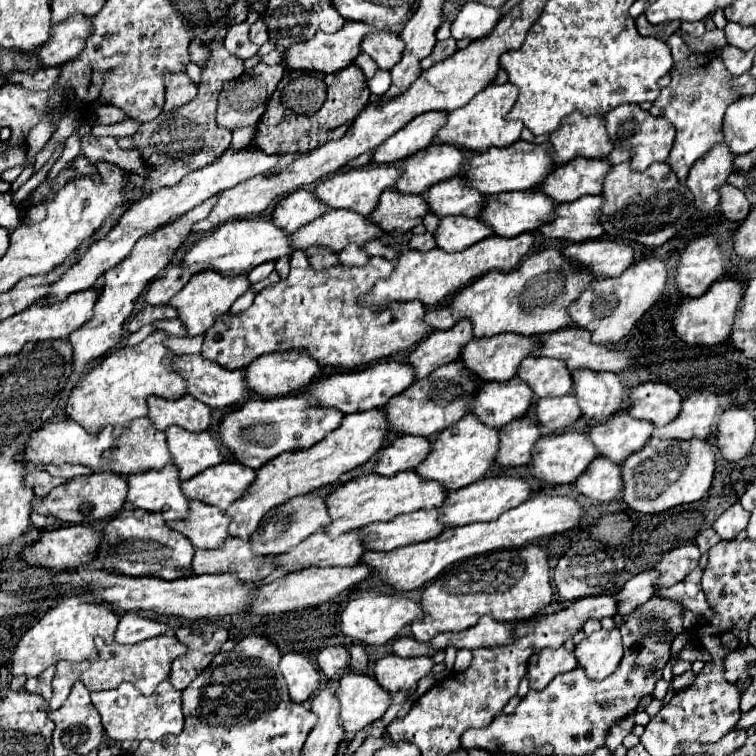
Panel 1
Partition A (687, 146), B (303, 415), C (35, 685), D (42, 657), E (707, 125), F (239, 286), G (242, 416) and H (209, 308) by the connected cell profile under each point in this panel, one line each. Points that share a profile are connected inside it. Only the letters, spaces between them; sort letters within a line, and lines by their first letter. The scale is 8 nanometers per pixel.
A E
B G
C
D
F H

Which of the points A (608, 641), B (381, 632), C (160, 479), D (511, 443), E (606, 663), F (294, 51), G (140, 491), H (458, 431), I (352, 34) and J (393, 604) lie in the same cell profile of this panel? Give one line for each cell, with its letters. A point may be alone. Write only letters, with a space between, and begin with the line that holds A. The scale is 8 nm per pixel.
A E
B J
C G
D
F I
H

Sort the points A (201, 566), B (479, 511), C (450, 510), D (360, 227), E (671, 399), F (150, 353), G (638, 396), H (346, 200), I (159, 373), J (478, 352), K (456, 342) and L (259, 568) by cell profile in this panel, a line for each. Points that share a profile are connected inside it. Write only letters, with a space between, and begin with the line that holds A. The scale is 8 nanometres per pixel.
A L
B C
D
E G
F I
H
J
K

